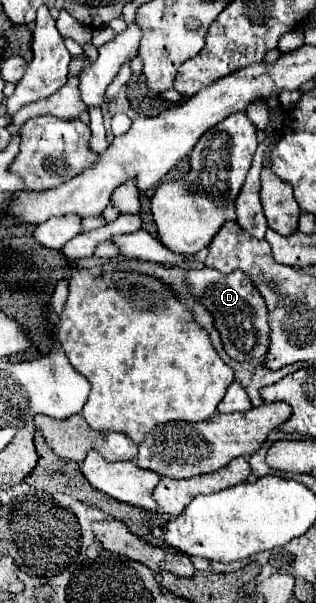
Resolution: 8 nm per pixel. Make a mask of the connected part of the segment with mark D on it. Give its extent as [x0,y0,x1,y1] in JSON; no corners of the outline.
[186,267,270,363]

